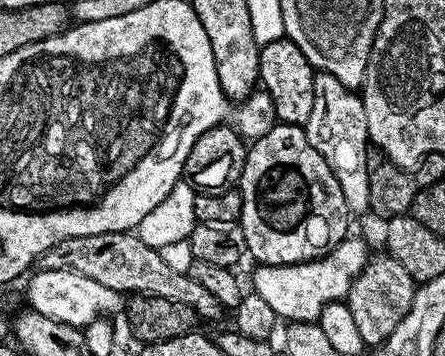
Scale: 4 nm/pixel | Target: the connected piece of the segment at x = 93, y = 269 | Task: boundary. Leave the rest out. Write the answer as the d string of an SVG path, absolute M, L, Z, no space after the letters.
M133 231L129 232L109 232L108 234L92 234L91 236L77 236L76 238L64 238L60 242L56 242L56 246L48 246L48 250L44 250L44 254L38 257L36 264L37 267L41 270L72 270L73 272L79 272L84 274L84 278L92 278L92 282L100 282L100 286L108 286L112 290L123 294L141 294L144 296L155 296L156 298L164 298L168 302L176 302L177 304L182 305L184 308L191 308L191 310L198 315L203 321L205 320L214 320L218 315L224 312L222 304L216 302L216 298L212 298L212 293L205 289L204 286L200 286L200 282L196 282L196 278L192 278L189 274L189 271L182 270L182 272L177 272L176 269L170 268L170 264L165 260L163 253L159 249L148 246L137 234Z

